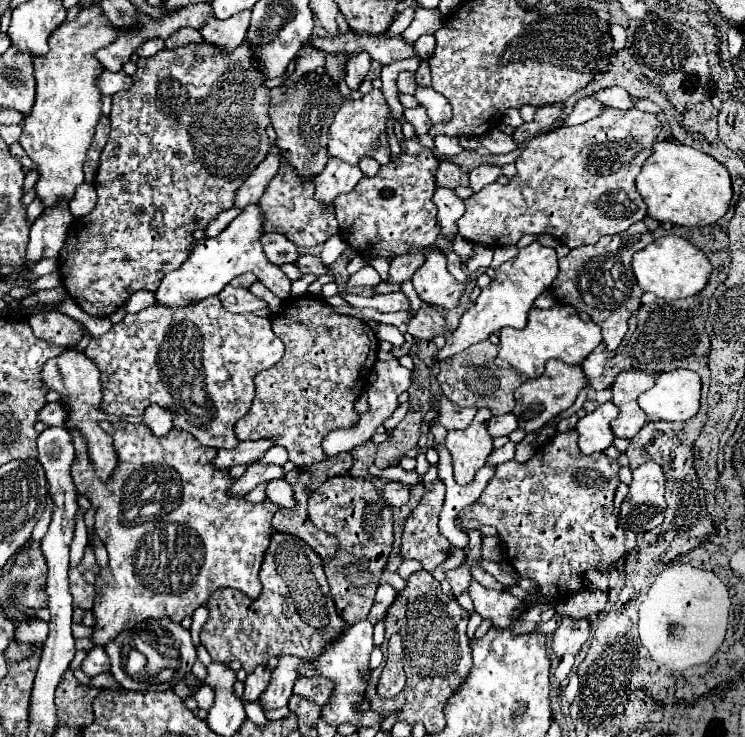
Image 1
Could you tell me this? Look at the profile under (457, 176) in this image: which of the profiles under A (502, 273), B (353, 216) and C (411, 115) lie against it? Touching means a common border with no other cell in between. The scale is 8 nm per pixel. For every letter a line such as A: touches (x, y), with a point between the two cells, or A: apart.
A: apart
B: touches (435, 174)
C: apart

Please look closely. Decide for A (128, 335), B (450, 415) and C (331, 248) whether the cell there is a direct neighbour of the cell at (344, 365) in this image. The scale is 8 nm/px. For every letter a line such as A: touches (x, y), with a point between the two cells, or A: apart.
A: touches (260, 371)
B: apart
C: apart

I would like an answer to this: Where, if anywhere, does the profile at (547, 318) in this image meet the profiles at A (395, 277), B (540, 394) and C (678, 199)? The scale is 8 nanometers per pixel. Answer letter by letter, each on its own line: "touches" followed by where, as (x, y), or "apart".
A: apart
B: touches (545, 364)
C: apart

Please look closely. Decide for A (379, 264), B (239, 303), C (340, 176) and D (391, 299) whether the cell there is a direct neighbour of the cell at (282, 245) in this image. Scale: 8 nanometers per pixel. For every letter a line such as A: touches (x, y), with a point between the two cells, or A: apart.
A: apart
B: apart
C: apart
D: apart

